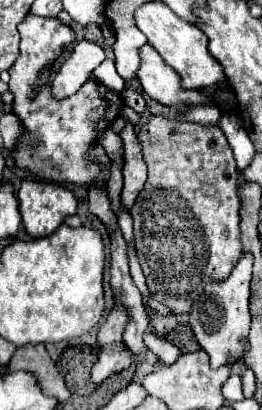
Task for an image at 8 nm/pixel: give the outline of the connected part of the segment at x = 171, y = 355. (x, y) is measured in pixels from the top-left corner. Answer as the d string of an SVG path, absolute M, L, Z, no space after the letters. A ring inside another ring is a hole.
M145 332L143 340L145 340L147 348L161 358L161 362L173 364L173 362L179 358L179 350L177 350L175 346L169 346L169 342L161 342L161 340L159 340L157 336L153 336L151 332Z

